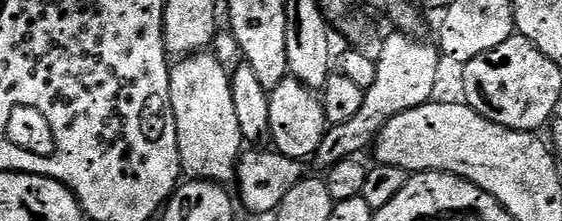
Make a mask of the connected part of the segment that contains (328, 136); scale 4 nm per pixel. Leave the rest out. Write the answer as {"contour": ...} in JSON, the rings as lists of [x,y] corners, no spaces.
{"contour":[[[401,31],[391,32],[391,37],[382,45],[382,50],[376,53],[376,83],[365,89],[364,104],[360,112],[348,123],[340,123],[327,128],[318,152],[314,154],[313,164],[319,165],[322,171],[330,169],[340,159],[356,157],[366,152],[378,140],[378,133],[396,115],[404,115],[404,111],[412,111],[416,107],[431,100],[436,80],[439,50],[426,41],[417,41],[417,36]]]}

